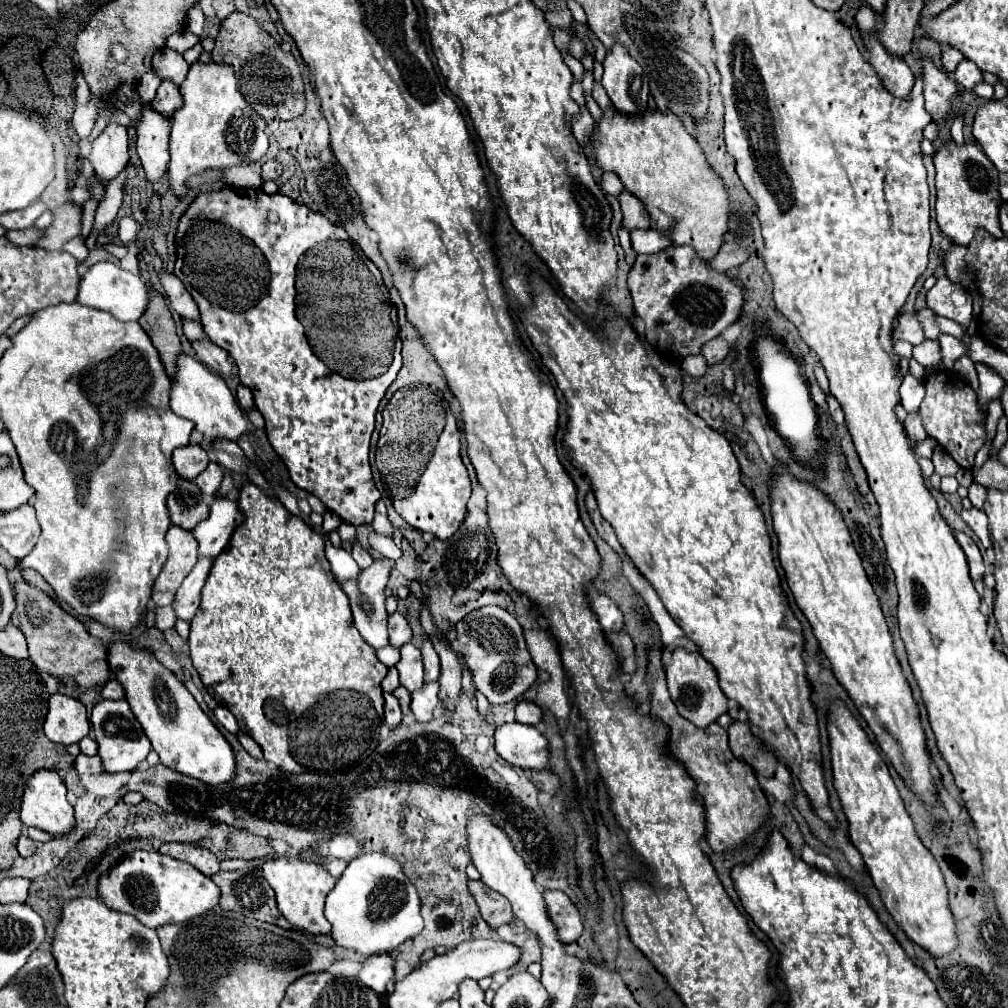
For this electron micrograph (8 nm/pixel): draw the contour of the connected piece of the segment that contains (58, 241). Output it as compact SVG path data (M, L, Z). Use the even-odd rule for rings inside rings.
M60 206L54 210L54 222L36 242L44 250L62 250L66 242L80 234L80 216L82 210L78 206Z

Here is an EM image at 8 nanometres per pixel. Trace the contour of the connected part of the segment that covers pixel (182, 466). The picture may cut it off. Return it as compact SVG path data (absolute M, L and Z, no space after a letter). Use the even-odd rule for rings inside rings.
M188 444L184 448L174 450L172 462L174 462L174 468L180 478L194 480L200 472L204 472L204 468L208 466L210 460L208 460L208 452L202 446Z

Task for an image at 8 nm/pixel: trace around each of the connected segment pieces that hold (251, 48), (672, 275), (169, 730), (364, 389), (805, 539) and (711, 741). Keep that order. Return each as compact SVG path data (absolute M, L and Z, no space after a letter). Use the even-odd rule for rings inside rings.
M234 12L222 22L212 60L216 64L228 64L234 68L238 90L246 96L244 100L252 106L252 110L256 110L256 114L260 114L266 122L276 118L294 120L306 110L304 82L294 56L290 52L282 52L280 44L268 32L264 32L252 16Z
M668 246L660 254L640 254L628 274L636 314L644 320L646 342L668 362L700 354L704 342L736 322L742 308L742 288L700 260L690 246Z
M124 640L108 644L108 664L164 766L206 784L222 784L234 776L236 762L230 744L174 672L164 668L148 650L136 650Z
M230 186L218 192L200 194L180 218L176 234L176 256L180 262L174 272L198 304L206 336L234 358L240 370L240 382L252 390L254 404L266 420L268 440L276 454L284 460L292 482L308 494L320 498L322 504L344 522L362 526L372 522L374 506L380 500L368 462L374 414L384 392L394 382L400 362L394 362L392 358L392 370L388 370L384 378L372 378L372 382L356 380L356 370L350 366L348 352L316 350L316 338L306 328L306 320L302 322L298 318L296 290L298 266L312 266L312 280L308 270L308 286L304 286L306 294L300 294L310 296L314 284L322 284L322 276L328 276L322 274L322 270L336 266L352 244L354 242L344 228L334 226L322 214L312 212L308 206L294 202L288 196L270 196L260 188ZM254 252L258 252L258 274L254 274Z
M782 466L780 474L774 474L770 480L770 512L774 520L774 532L778 538L778 558L786 574L786 582L796 598L798 608L808 618L814 636L820 642L822 652L832 664L832 672L836 680L846 688L858 712L876 734L876 740L884 754L890 758L898 774L908 782L908 786L918 794L918 798L926 804L936 802L936 782L930 774L930 758L926 750L924 730L920 726L920 716L916 702L912 698L912 690L902 674L898 658L894 656L892 636L888 632L882 608L878 604L878 596L874 594L870 580L862 568L862 560L852 546L850 532L844 524L840 510L834 502L810 482L794 478L786 466Z
M656 630L652 632L652 646L648 648L648 668L646 668L646 686L650 690L650 716L660 718L670 728L668 736L668 754L678 760L686 772L696 782L696 798L700 800L704 808L706 818L706 840L714 852L724 852L726 848L740 846L768 816L768 800L762 792L754 770L750 766L744 766L740 762L730 746L728 746L728 734L720 724L712 724L708 728L698 728L686 718L682 718L668 694L666 686L666 672L662 664L662 648L656 636Z

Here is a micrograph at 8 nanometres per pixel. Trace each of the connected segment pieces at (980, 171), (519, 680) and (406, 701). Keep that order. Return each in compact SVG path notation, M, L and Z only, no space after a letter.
M948 140L942 150L934 152L934 166L936 166L936 222L940 230L954 242L954 244L968 244L978 228L988 230L992 236L1004 236L998 220L998 208L1002 204L998 192L998 170L986 158L978 144L962 144L958 146L954 140Z
M484 606L466 614L456 624L458 640L464 644L464 660L472 672L474 686L490 704L508 704L520 698L536 682L536 666L526 648L518 620L500 606Z
M398 686L398 688L394 690L394 696L396 696L398 702L400 702L402 714L410 714L410 692L408 692L404 686Z

